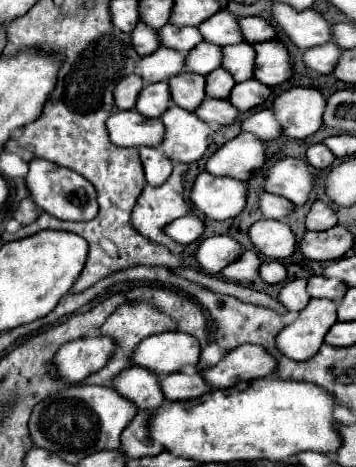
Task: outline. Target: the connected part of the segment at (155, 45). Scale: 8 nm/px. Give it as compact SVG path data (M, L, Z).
M140 22L134 32L132 32L132 44L136 48L136 52L140 56L144 54L152 54L152 50L160 48L160 38L158 38L158 30L154 30L152 26Z

